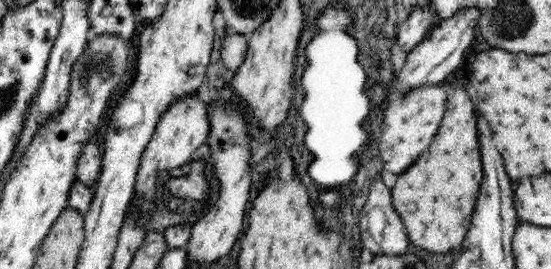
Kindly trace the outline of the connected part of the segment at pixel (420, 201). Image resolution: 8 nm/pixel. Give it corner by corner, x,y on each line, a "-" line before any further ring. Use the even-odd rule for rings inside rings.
460,82
447,83
446,90
446,109
436,137
428,151
422,153
392,187
394,207
406,225
410,241
430,253
460,251
480,191
478,183
482,179
474,103

